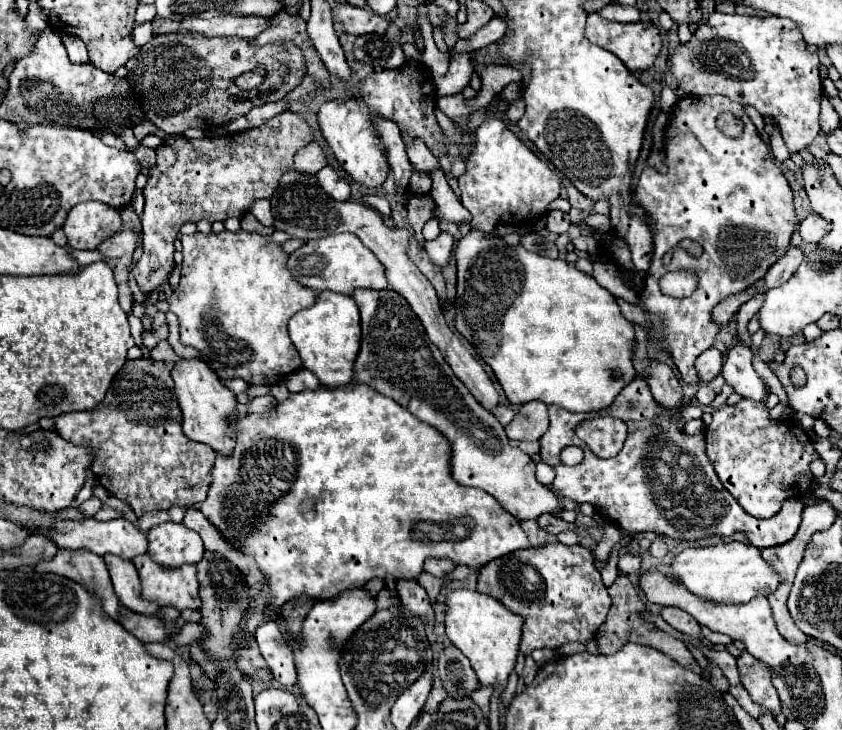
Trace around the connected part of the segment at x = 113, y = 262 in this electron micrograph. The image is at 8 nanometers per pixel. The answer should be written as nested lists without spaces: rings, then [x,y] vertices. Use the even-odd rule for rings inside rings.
[[[123,226],[115,236],[97,246],[97,252],[103,254],[105,262],[111,266],[115,274],[115,280],[119,282],[119,302],[127,314],[131,314],[133,308],[131,290],[127,286],[127,270],[131,268],[131,256],[135,246],[137,246],[137,234],[127,226]]]

